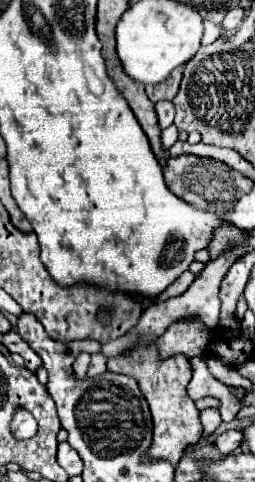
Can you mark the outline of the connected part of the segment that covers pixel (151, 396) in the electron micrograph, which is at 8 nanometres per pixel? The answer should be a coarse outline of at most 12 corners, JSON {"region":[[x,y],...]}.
{"region":[[155,344],[107,360],[135,378],[151,408],[149,460],[177,466],[201,438],[187,394],[189,358]]}

